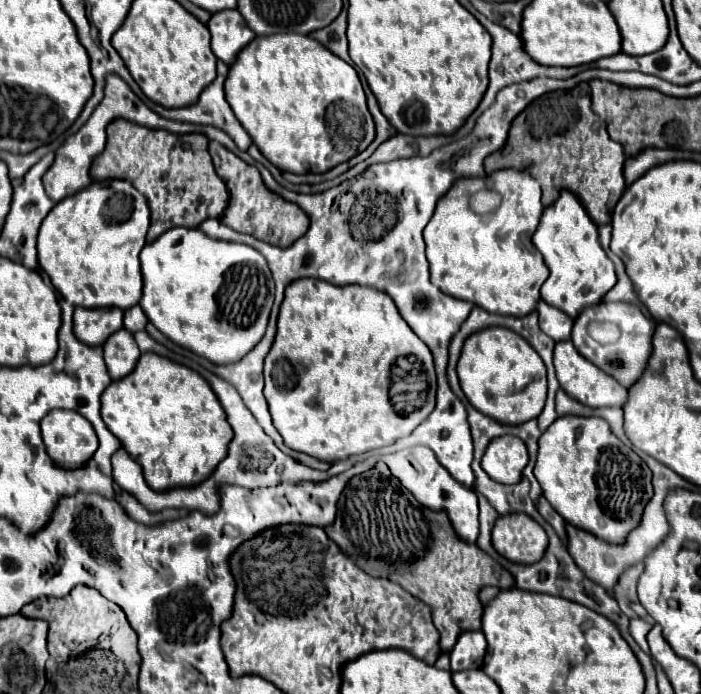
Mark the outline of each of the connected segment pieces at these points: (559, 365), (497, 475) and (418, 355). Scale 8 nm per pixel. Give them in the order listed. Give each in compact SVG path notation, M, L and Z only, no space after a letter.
M571 340L557 342L555 354L553 354L555 370L557 370L557 380L561 388L571 396L577 398L581 404L601 408L601 406L623 406L627 398L627 388L623 388L613 376L605 374L601 368L597 368L593 362L585 360L573 346Z
M517 436L495 438L483 456L483 470L491 474L493 480L505 484L517 484L521 480L523 468L527 466L527 446Z
M301 278L293 280L285 288L285 298L281 302L281 312L277 320L277 334L273 340L273 346L265 358L265 400L269 404L269 412L273 416L273 424L283 436L285 444L293 450L301 450L305 454L311 454L315 458L321 458L325 462L337 462L345 460L351 454L361 454L367 450L375 450L387 444L393 444L397 438L407 436L409 432L415 430L415 426L421 424L421 420L431 414L435 408L435 368L433 368L433 356L427 348L427 344L409 328L409 324L401 318L395 302L387 292L375 290L371 286L359 286L359 284L349 284L349 286L333 286L325 280L317 278Z

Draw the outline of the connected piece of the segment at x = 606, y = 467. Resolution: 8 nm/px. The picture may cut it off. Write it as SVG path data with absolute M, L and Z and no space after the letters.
M559 416L539 438L535 478L543 488L543 496L563 516L563 520L581 530L589 530L591 534L597 534L599 538L605 538L613 544L623 544L629 530L639 524L645 502L649 502L653 496L651 470L647 464L611 432L609 424L603 418L597 416Z

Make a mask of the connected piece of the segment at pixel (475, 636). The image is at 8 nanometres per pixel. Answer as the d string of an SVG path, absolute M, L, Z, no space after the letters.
M461 632L457 644L451 650L451 670L463 670L471 666L481 666L487 642L483 632Z

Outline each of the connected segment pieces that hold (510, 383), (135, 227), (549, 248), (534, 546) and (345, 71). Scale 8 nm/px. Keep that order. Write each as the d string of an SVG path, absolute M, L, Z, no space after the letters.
M501 326L483 328L473 332L463 342L463 350L457 362L457 374L461 388L469 402L483 414L505 422L521 424L529 418L537 418L547 398L547 374L541 356L521 338L517 332Z
M127 180L91 182L91 186L57 202L39 228L39 264L49 274L57 292L73 306L101 308L117 306L121 310L135 306L141 298L141 264L139 252L145 246L149 228L149 204L145 196Z
M561 190L559 198L543 210L533 242L549 268L549 278L541 286L541 298L571 318L577 318L587 306L601 302L601 298L615 286L615 268L599 244L597 224L585 214L585 206L581 206L579 198L567 190Z
M515 512L499 516L493 528L495 550L517 564L535 564L543 558L549 538L531 516Z
M289 32L257 36L253 42L249 42L229 66L225 96L237 120L249 132L253 144L259 146L271 164L285 172L323 174L363 152L375 138L375 124L367 110L365 92L355 68L305 34Z

